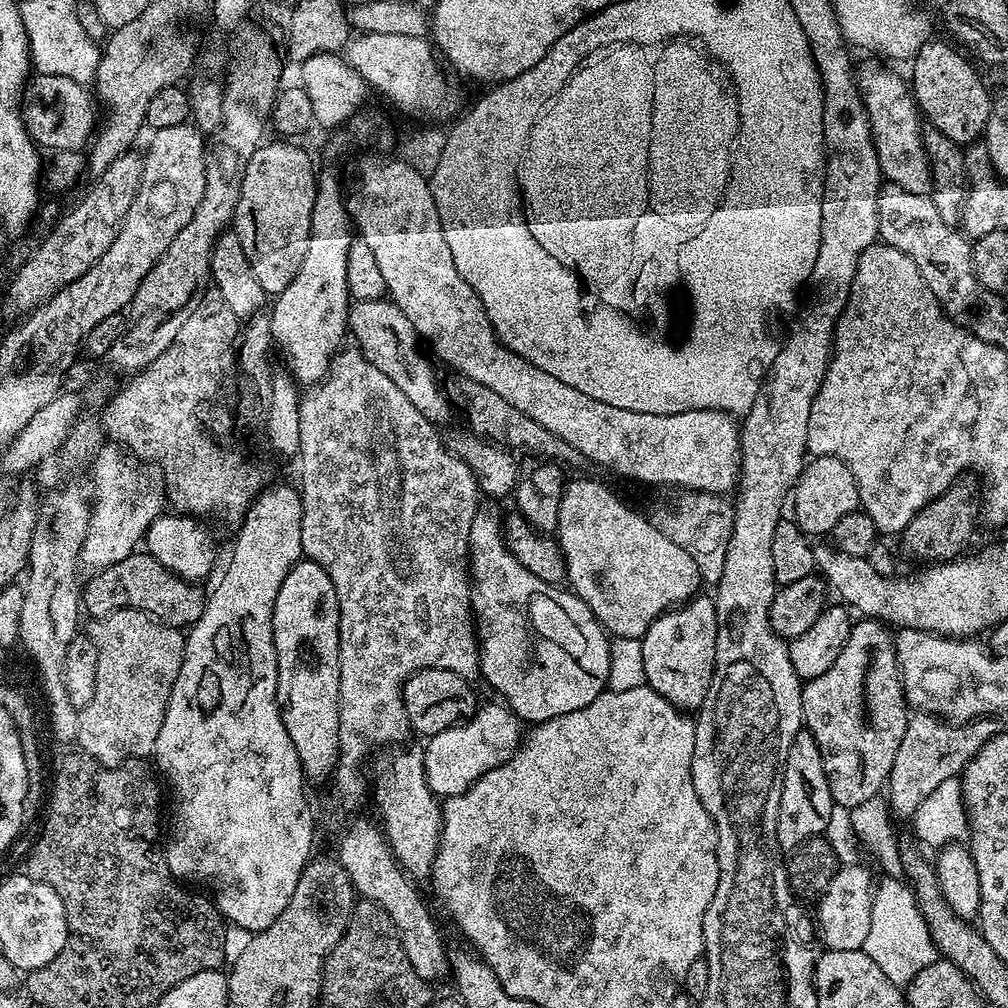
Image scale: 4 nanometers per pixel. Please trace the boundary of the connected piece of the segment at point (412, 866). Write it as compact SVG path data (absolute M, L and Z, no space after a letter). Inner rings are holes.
M405 747L403 750L405 752L400 752L380 773L376 776L376 808L380 811L380 816L384 819L384 824L382 823L383 836L387 840L388 847L391 848L393 856L397 863L404 869L409 877L417 878L416 876L424 876L424 878L431 877L432 867L434 866L434 858L436 857L436 851L440 848L440 826L442 823L442 804L436 795L430 790L430 786L426 782L426 770L424 769L424 754L419 747L408 748Z

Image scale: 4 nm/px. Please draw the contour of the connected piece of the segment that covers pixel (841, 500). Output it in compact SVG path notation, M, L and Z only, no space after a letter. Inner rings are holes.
M818 456L805 465L792 491L793 502L792 518L805 535L816 538L818 534L829 535L846 514L859 509L860 489L849 468L840 459Z

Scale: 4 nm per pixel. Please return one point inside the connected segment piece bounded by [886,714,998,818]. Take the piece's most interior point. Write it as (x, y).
(934, 750)

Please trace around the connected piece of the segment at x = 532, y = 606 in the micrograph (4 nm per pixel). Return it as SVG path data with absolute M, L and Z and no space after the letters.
M482 506L477 510L474 514L474 526L470 528L468 555L470 557L470 579L472 582L472 614L480 646L480 676L501 696L497 697L512 709L512 713L516 715L517 720L521 722L529 720L529 725L535 726L545 724L547 720L553 720L564 714L574 714L576 710L582 710L584 706L590 706L590 702L594 702L594 698L598 698L606 691L608 688L610 654L612 653L610 636L594 618L590 606L586 606L586 602L582 602L575 592L571 590L563 592L563 587L542 582L542 578L534 578L534 574L530 574L530 570L526 570L526 566L522 566L522 562L518 562L518 558L504 543L503 535L504 526L501 513L496 513L494 509L488 508L488 506Z

